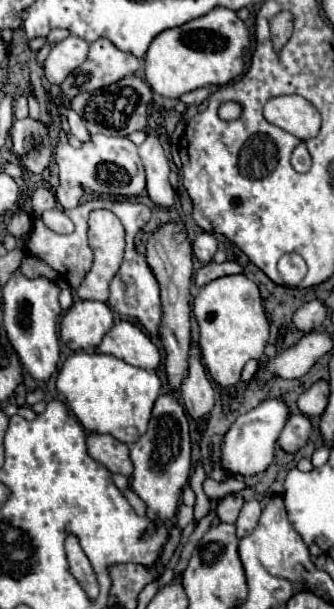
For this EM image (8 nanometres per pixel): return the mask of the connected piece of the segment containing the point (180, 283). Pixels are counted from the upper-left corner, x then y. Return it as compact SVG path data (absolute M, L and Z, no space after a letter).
M168 223L148 239L146 249L148 263L160 283L162 297L162 343L164 343L164 367L168 375L170 391L180 391L184 377L188 375L188 351L190 351L190 279L192 279L192 245L186 239L186 231L180 225Z

